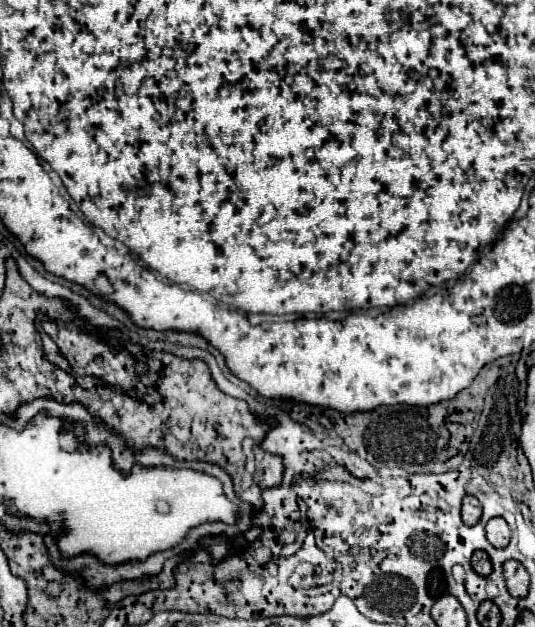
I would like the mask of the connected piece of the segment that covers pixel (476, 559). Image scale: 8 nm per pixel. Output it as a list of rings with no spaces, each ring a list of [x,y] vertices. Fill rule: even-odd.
[[[477,550],[477,552],[473,554],[471,566],[473,566],[473,570],[475,570],[477,574],[481,574],[481,576],[489,576],[491,570],[493,570],[493,568],[491,568],[491,560],[489,560],[489,554],[483,552],[483,550]]]

